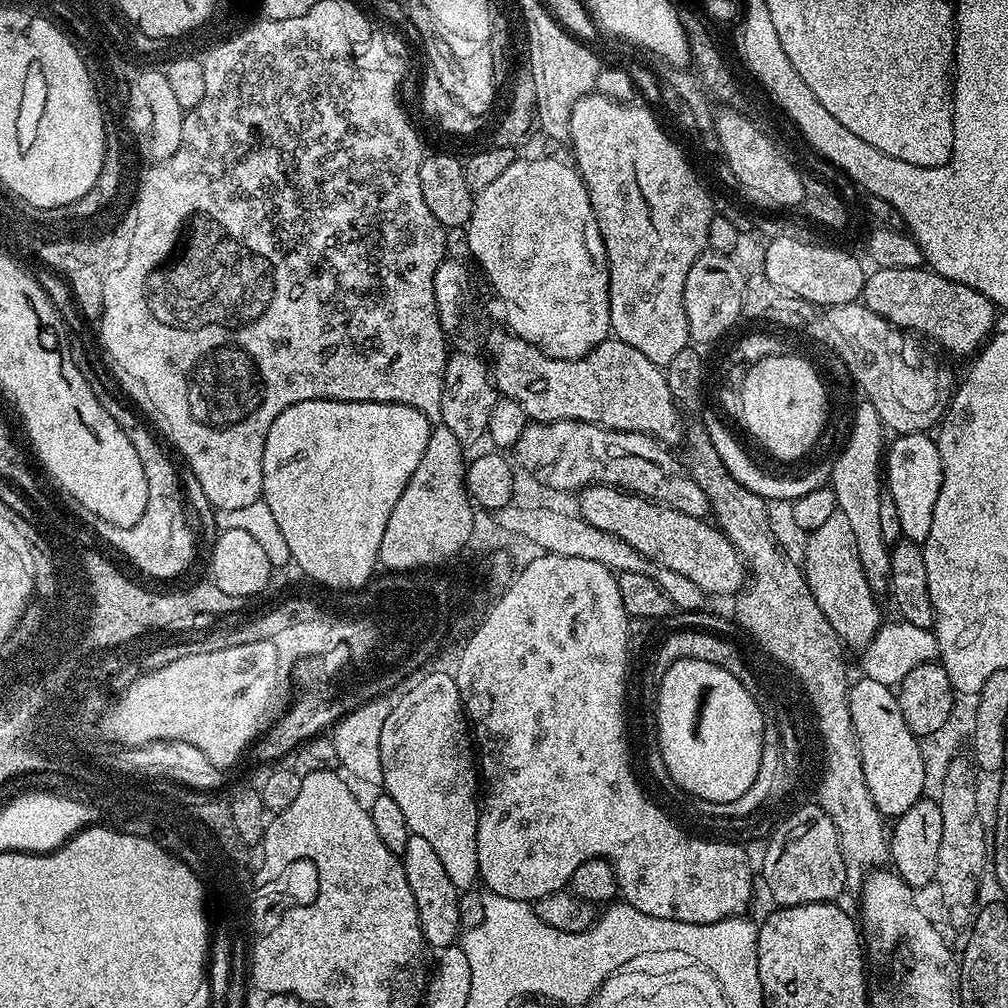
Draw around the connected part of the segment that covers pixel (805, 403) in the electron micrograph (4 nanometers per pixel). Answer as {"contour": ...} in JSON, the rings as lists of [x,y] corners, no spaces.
{"contour":[[[774,354],[770,358],[758,358],[753,364],[747,365],[746,382],[743,383],[743,411],[745,418],[743,427],[769,452],[780,460],[796,460],[804,456],[816,441],[821,439],[818,429],[824,419],[825,394],[821,392],[819,380],[808,368],[808,361],[803,355],[780,356]]]}

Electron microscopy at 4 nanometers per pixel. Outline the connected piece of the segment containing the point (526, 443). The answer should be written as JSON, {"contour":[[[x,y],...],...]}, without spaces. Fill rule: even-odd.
{"contour":[[[559,420],[549,424],[529,422],[526,430],[522,430],[522,438],[518,438],[514,456],[532,471],[538,483],[556,492],[575,493],[590,484],[608,484],[682,510],[682,514],[707,517],[710,505],[706,490],[702,490],[687,467],[667,451],[671,452],[645,432],[623,432],[581,420]]]}

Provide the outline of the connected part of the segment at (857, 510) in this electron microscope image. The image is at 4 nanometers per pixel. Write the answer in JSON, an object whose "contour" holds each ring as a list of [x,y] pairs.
{"contour":[[[874,406],[859,407],[857,416],[860,420],[855,421],[853,428],[847,429],[848,441],[844,444],[844,449],[840,452],[840,457],[836,461],[831,461],[832,478],[830,487],[837,496],[838,510],[850,522],[850,530],[854,530],[854,542],[856,543],[856,553],[862,562],[862,568],[868,579],[868,585],[877,594],[887,593],[890,588],[892,571],[890,570],[890,558],[892,553],[882,536],[881,529],[881,503],[886,497],[885,489],[882,487],[882,461],[886,456],[886,429],[884,423],[878,418],[878,410]]]}

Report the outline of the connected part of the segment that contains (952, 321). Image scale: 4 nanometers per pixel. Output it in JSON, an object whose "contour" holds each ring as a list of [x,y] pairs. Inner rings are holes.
{"contour":[[[927,266],[873,267],[864,277],[862,303],[874,310],[874,314],[889,320],[895,328],[903,328],[909,334],[919,334],[925,341],[933,340],[952,356],[975,357],[997,327],[998,309],[990,302],[990,298],[978,294],[978,290],[970,286],[942,278]]]}

